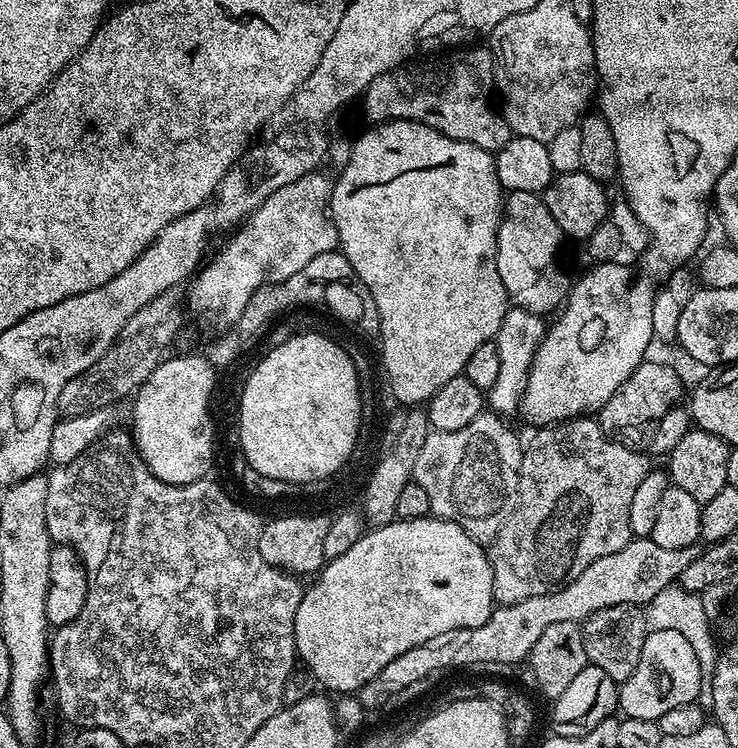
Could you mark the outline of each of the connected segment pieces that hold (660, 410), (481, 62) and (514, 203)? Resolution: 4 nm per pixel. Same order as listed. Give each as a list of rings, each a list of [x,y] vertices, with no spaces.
[[[648,358],[638,365],[634,374],[630,374],[630,378],[626,378],[626,382],[622,382],[622,386],[618,386],[618,390],[614,390],[611,398],[603,404],[598,413],[598,423],[600,429],[614,442],[640,450],[645,447],[646,437],[655,432],[662,414],[680,403],[679,374],[670,365],[659,364]]]
[[[472,46],[448,50],[431,58],[416,58],[378,74],[362,93],[367,123],[375,126],[390,120],[417,120],[455,140],[470,142],[493,154],[499,152],[503,144],[512,140],[513,134],[503,115],[497,109],[495,112],[488,101],[494,96],[492,53],[487,47],[468,47]]]
[[[526,190],[507,193],[502,204],[500,228],[496,232],[496,257],[502,286],[506,286],[509,301],[515,307],[527,312],[549,314],[552,311],[555,313],[565,303],[570,279],[560,261],[564,244],[564,231],[558,222],[554,222],[550,210],[546,210],[543,199],[537,193]]]

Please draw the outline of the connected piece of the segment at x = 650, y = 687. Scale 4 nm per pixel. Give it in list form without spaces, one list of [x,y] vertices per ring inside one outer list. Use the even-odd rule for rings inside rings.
[[[678,630],[649,631],[646,642],[642,642],[642,658],[638,658],[638,667],[634,674],[619,685],[619,711],[627,718],[646,718],[659,721],[666,710],[674,710],[674,706],[695,704],[700,700],[702,686],[702,670],[698,664],[698,654],[694,654],[694,646],[686,642]]]

